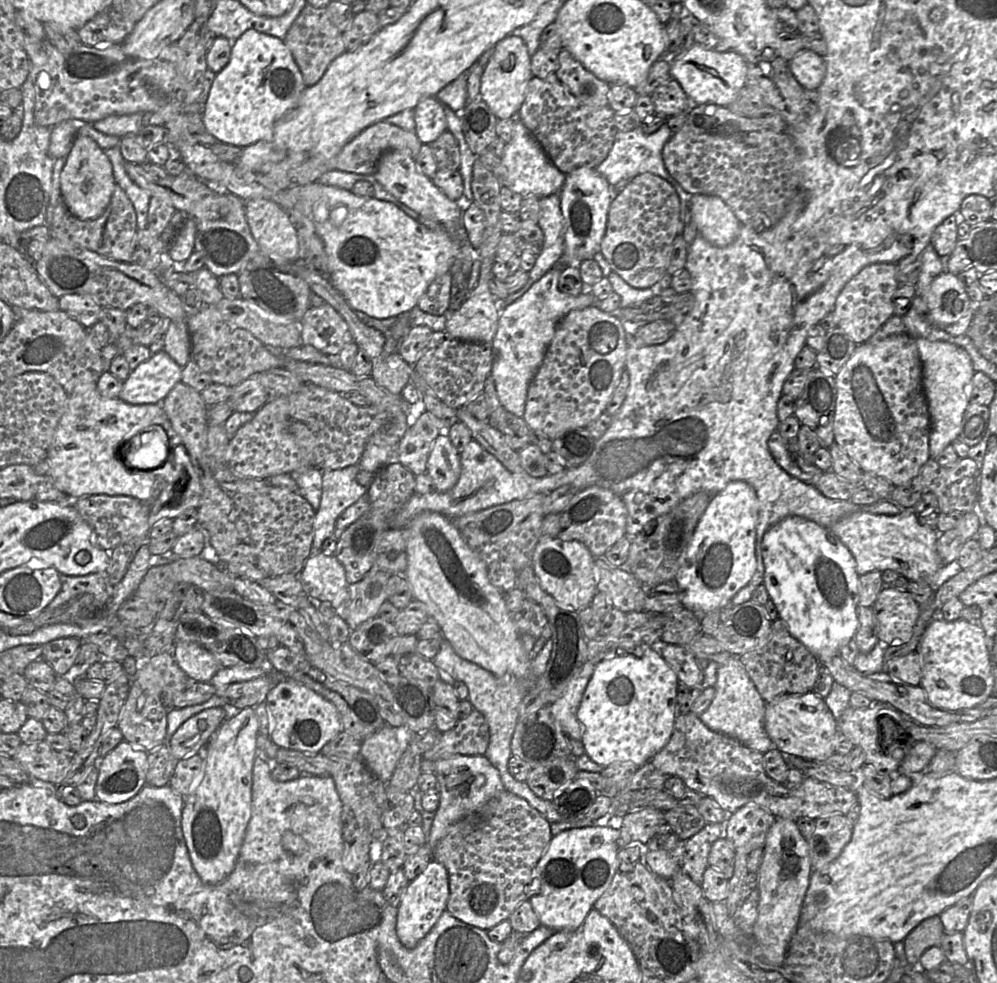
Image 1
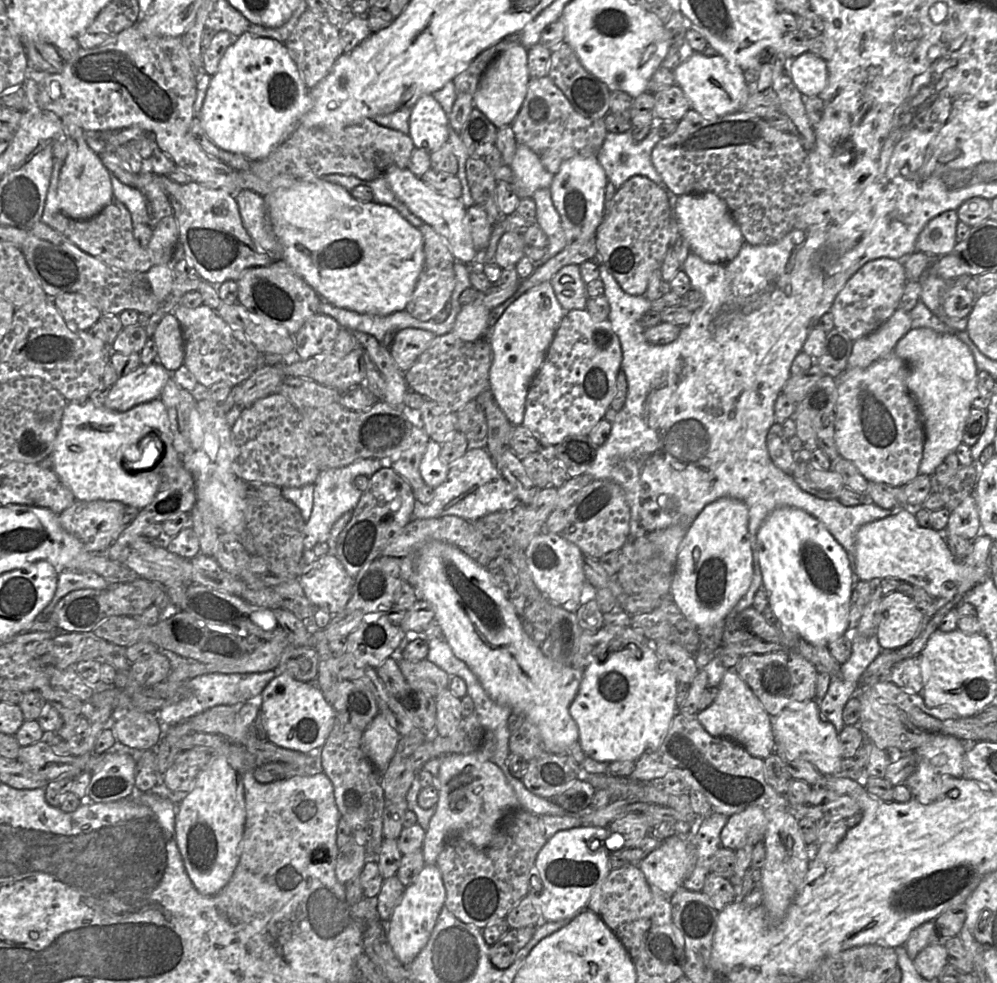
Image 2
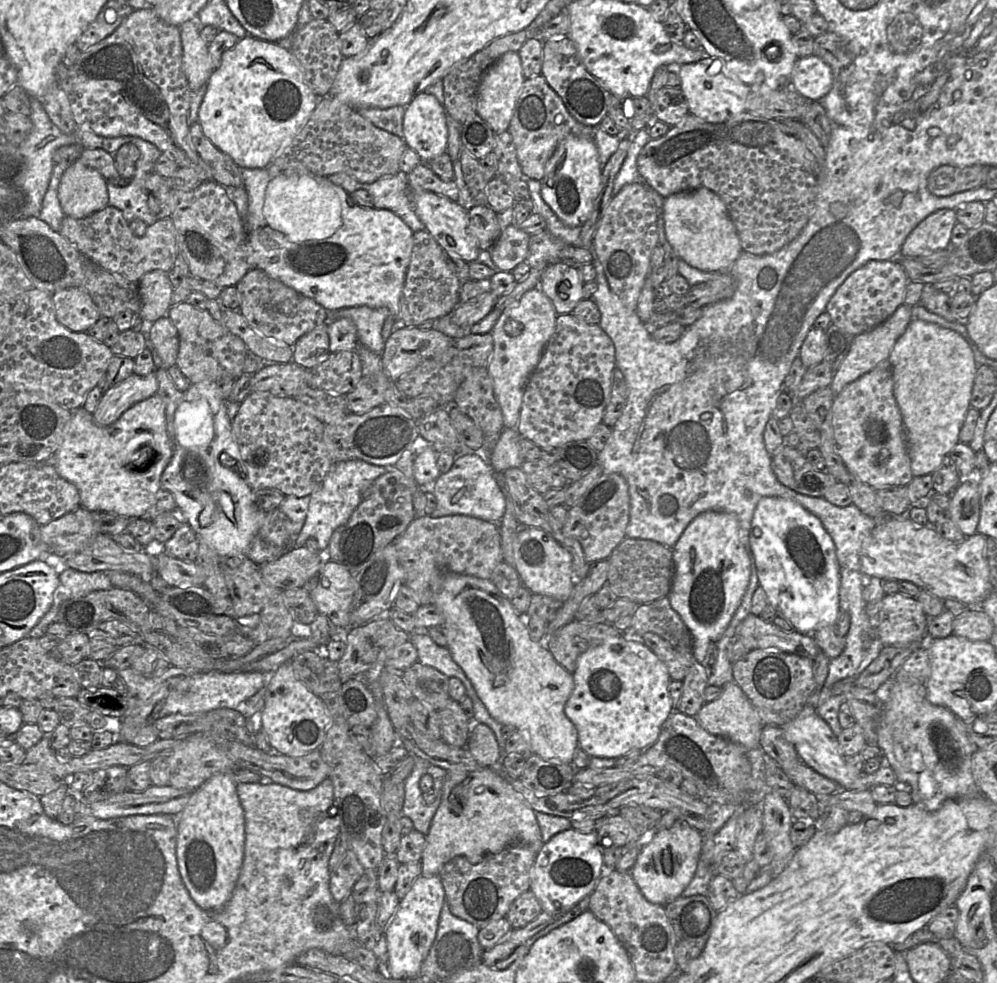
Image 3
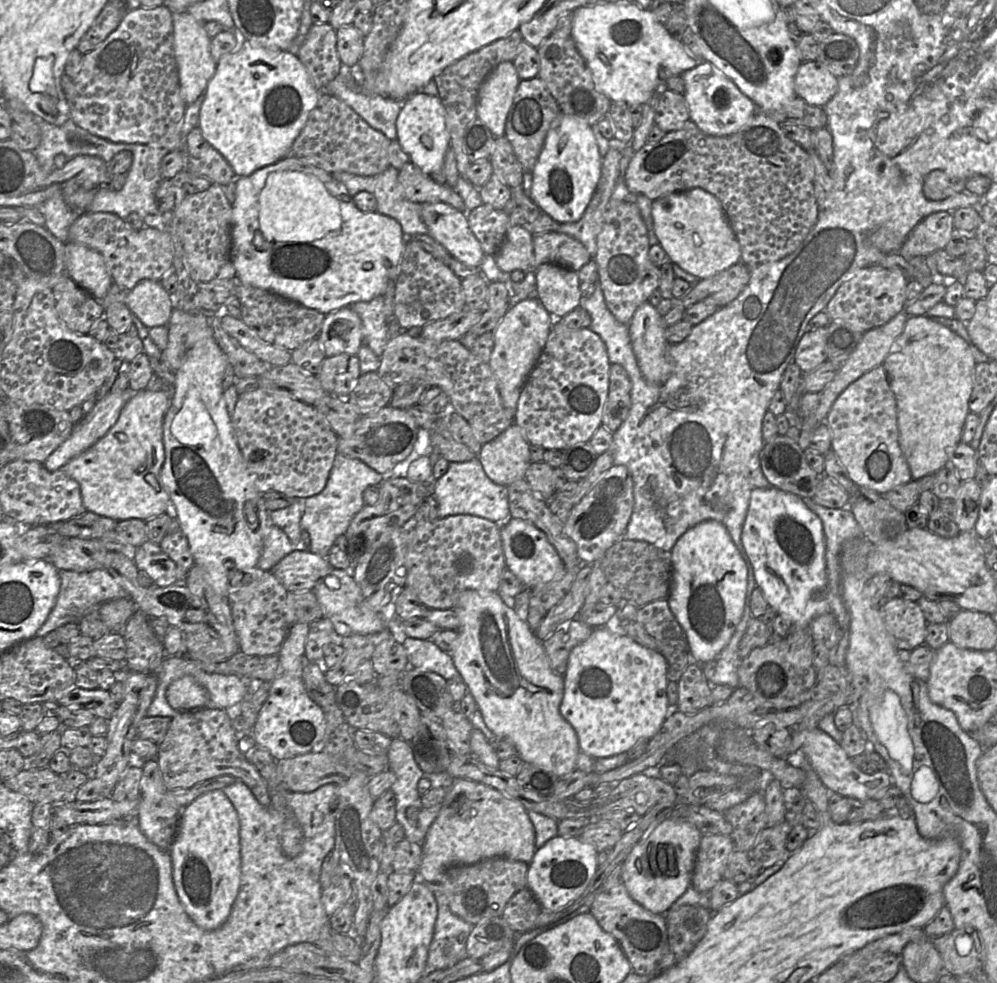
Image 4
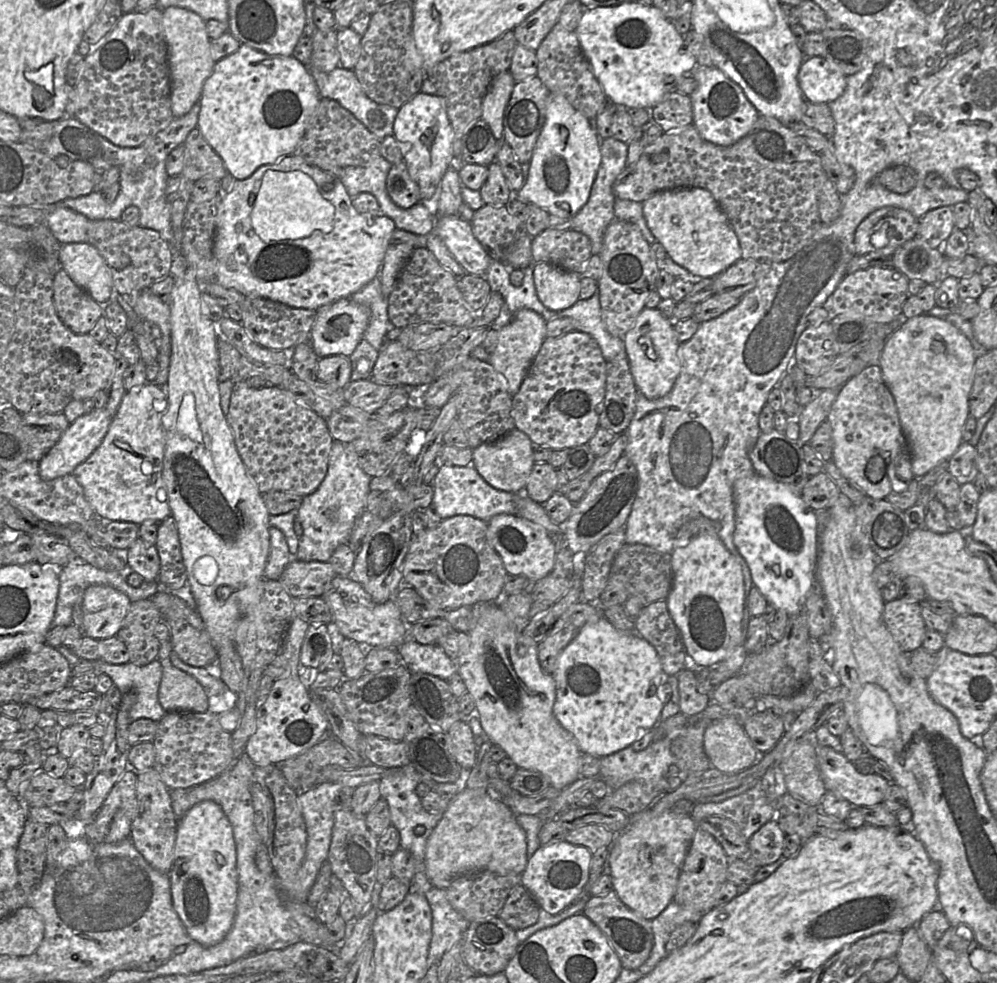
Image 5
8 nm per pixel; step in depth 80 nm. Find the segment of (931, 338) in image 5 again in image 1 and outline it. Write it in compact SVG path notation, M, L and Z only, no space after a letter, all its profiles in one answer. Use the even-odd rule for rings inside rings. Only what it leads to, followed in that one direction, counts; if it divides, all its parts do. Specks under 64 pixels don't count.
M924 338L915 339L915 343L922 362L923 388L931 418L930 459L937 459L961 433L964 413L970 403L975 371L969 354L953 343Z

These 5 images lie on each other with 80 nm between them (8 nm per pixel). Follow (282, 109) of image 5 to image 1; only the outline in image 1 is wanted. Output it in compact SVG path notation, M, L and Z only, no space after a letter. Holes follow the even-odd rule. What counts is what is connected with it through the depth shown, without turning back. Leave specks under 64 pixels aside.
M254 29L232 41L228 64L219 71L211 85L202 114L208 132L218 141L244 148L258 141L271 141L276 121L295 106L307 86L291 51L283 40Z

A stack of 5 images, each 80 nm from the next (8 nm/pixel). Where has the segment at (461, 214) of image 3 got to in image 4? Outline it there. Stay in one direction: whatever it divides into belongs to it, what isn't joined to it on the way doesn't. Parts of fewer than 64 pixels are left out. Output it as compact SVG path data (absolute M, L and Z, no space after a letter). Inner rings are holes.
M444 202L423 203L421 217L428 228L428 235L445 247L452 257L469 266L480 268L485 253L469 227L465 212Z

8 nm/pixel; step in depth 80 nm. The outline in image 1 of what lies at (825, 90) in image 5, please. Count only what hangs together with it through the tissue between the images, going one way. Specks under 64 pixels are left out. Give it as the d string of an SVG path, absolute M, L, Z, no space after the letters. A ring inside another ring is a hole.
M806 48L792 58L789 68L797 82L806 90L817 90L826 74L824 58Z

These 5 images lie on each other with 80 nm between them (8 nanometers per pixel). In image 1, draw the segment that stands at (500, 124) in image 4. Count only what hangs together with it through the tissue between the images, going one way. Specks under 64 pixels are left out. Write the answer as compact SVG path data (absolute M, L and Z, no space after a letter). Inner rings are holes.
M511 34L499 41L494 47L494 54L484 67L481 78L480 99L491 109L497 119L514 118L525 99L531 72L531 57L523 39Z

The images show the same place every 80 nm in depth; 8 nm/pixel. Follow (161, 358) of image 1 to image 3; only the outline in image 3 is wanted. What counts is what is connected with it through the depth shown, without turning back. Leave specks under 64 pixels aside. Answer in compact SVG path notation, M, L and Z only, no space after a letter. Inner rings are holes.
M155 371L146 376L132 373L104 392L97 409L92 414L93 420L100 426L109 426L131 406L157 394L157 391L158 380Z

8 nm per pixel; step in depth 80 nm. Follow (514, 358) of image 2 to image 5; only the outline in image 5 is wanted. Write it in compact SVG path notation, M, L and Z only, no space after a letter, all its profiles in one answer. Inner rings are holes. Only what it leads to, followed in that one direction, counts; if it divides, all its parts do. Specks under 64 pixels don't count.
M523 308L507 325L499 329L496 347L490 356L490 364L501 375L511 396L518 392L532 361L546 338L546 323L537 312Z

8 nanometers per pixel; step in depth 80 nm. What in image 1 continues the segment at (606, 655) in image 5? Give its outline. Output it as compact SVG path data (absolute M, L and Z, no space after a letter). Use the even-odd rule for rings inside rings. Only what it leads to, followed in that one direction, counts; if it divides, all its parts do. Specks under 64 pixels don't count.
M650 646L639 647L644 649L640 657L628 653L605 659L595 665L577 710L577 719L582 725L581 742L585 753L603 767L624 762L632 762L640 767L649 762L670 740L675 720L679 715L676 699L679 683L677 675Z

